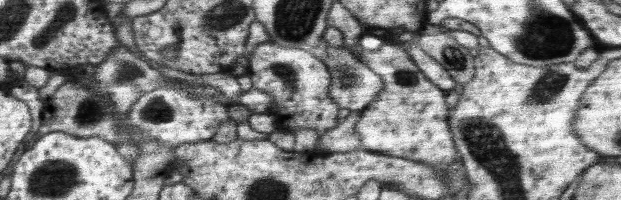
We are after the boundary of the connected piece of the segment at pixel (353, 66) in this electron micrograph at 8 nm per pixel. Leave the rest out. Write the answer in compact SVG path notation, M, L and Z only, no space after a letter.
M325 46L325 52L327 52L327 56L322 61L330 74L328 94L341 109L362 111L376 100L378 92L384 88L384 82L367 66L367 63L364 63L353 51L347 50L345 47Z

